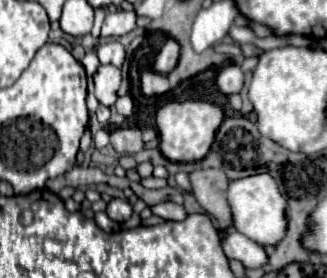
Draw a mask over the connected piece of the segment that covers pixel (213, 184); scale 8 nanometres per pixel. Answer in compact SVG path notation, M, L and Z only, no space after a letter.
M206 168L206 170L194 170L188 174L192 192L198 200L198 204L218 220L218 228L228 226L228 198L226 198L226 176L222 170Z

